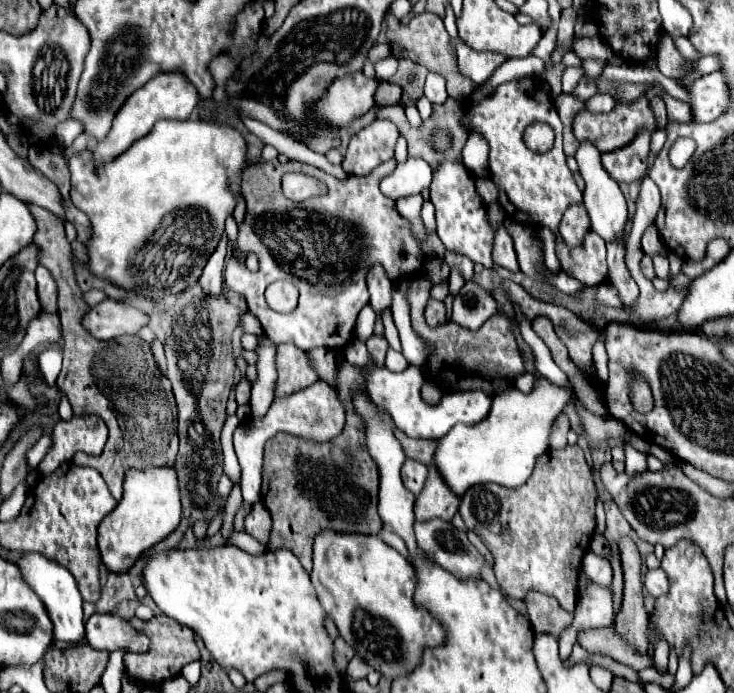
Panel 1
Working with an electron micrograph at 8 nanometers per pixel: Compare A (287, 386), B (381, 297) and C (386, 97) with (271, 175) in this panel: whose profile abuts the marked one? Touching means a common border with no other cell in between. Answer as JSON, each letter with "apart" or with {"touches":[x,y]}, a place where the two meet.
{"A":{"touches":[292,344]},"B":{"touches":[366,275]},"C":"apart"}

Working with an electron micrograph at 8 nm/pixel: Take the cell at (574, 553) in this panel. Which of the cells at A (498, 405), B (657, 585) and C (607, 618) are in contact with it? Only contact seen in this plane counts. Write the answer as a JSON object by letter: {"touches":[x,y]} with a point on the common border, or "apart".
{"A":{"touches":[501,484]},"B":"apart","C":{"touches":[576,602]}}

